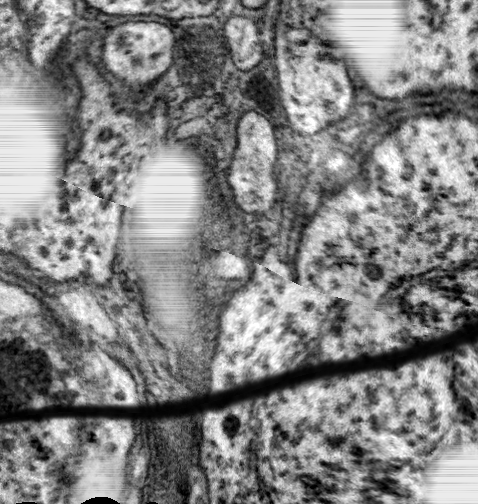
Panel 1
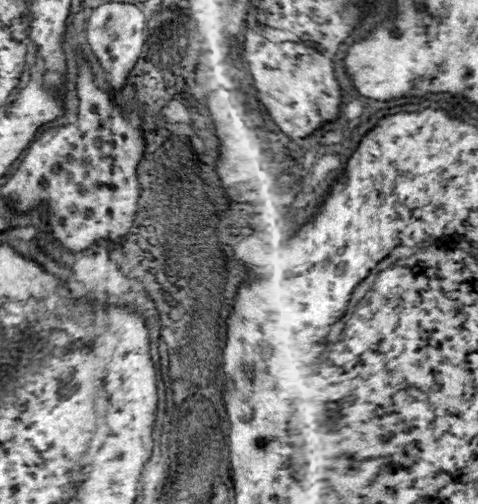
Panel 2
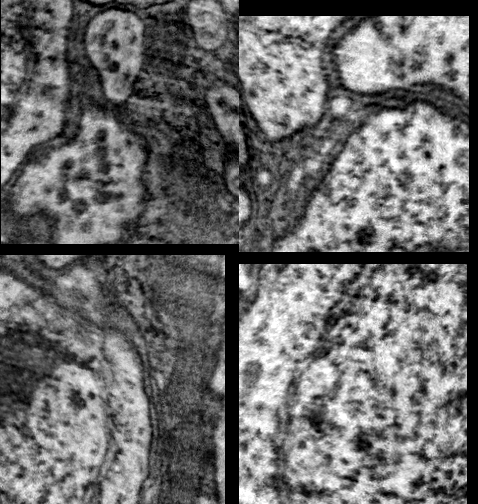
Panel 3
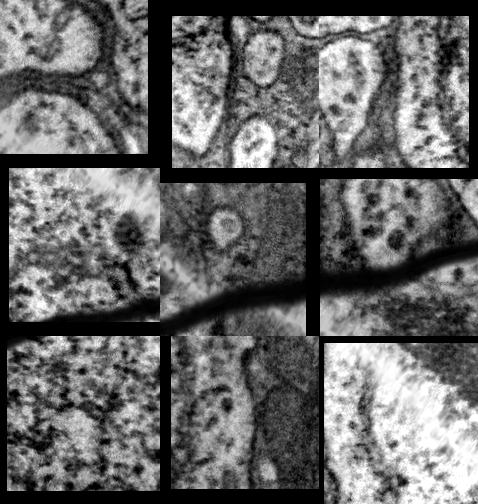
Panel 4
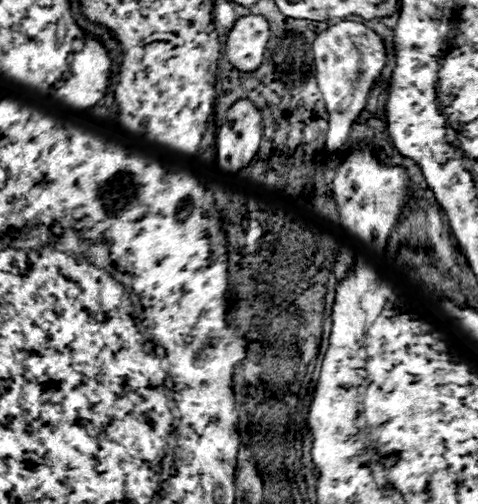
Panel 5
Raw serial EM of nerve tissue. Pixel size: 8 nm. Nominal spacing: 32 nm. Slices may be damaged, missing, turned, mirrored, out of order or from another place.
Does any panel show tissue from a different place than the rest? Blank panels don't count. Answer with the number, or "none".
none

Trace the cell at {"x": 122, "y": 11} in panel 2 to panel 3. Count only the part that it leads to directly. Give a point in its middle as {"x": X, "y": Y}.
{"x": 115, "y": 43}

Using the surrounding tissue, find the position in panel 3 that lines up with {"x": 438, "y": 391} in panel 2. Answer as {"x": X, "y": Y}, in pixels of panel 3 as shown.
{"x": 422, "y": 398}

